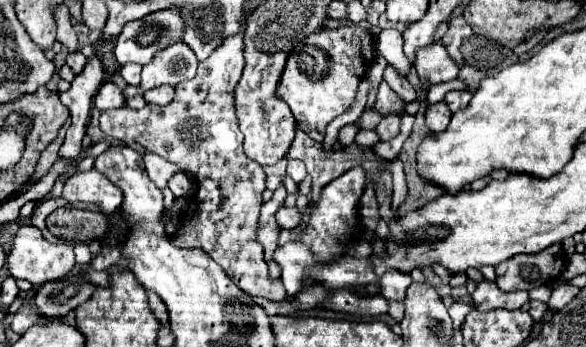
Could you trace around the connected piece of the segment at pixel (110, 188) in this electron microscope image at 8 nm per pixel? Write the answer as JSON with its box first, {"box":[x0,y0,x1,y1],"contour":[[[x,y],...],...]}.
{"box":[62,168,122,214],"contour":[[[94,168],[82,174],[74,174],[64,182],[62,198],[68,202],[92,202],[100,206],[100,212],[112,214],[122,204],[122,192],[98,174]]]}

